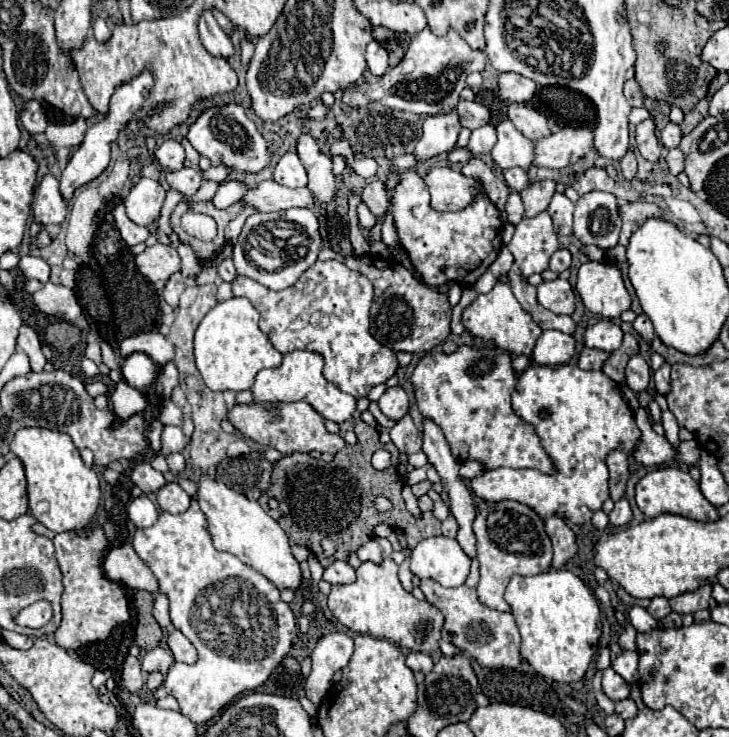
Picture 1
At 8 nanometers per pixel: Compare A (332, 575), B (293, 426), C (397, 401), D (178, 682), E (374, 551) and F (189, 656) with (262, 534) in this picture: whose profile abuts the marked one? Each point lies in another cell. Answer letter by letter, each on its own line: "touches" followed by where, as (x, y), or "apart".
A: apart
B: apart
C: apart
D: touches (226, 551)
E: apart
F: apart

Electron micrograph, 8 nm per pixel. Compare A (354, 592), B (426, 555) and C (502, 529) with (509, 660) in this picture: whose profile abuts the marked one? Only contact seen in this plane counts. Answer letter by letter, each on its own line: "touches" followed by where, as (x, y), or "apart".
A: touches (440, 612)
B: touches (441, 584)
C: touches (488, 606)

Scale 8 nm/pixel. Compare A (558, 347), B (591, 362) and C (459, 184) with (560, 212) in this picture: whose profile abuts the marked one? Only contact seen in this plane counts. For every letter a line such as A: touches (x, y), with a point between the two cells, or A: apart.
A: apart
B: apart
C: apart

